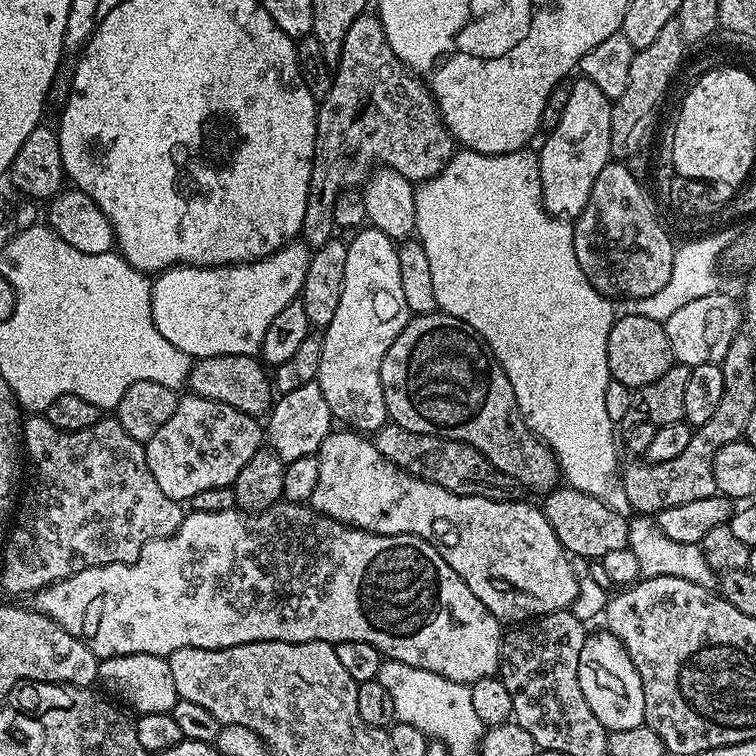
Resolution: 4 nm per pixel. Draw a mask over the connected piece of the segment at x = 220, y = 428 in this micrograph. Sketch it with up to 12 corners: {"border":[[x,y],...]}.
{"border":[[181,395],[144,444],[166,498],[230,488],[262,447],[234,406]]}

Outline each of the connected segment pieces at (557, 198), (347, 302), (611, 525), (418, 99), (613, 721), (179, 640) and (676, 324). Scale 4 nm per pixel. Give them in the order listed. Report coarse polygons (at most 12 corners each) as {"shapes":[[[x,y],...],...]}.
{"shapes":[[[571,81],[538,148],[544,208],[586,210],[610,162],[613,101]],[[347,241],[320,385],[361,434],[389,423],[382,358],[408,325],[397,241]],[[557,486],[542,511],[573,557],[628,547],[629,517]],[[379,15],[354,18],[316,109],[303,243],[377,166],[423,182],[457,148]],[[612,632],[585,635],[578,682],[609,732],[644,723],[642,678]],[[185,515],[31,607],[100,660],[370,642],[471,686],[502,624],[417,536]],[[723,291],[663,321],[675,363],[720,364],[741,305]]]}

